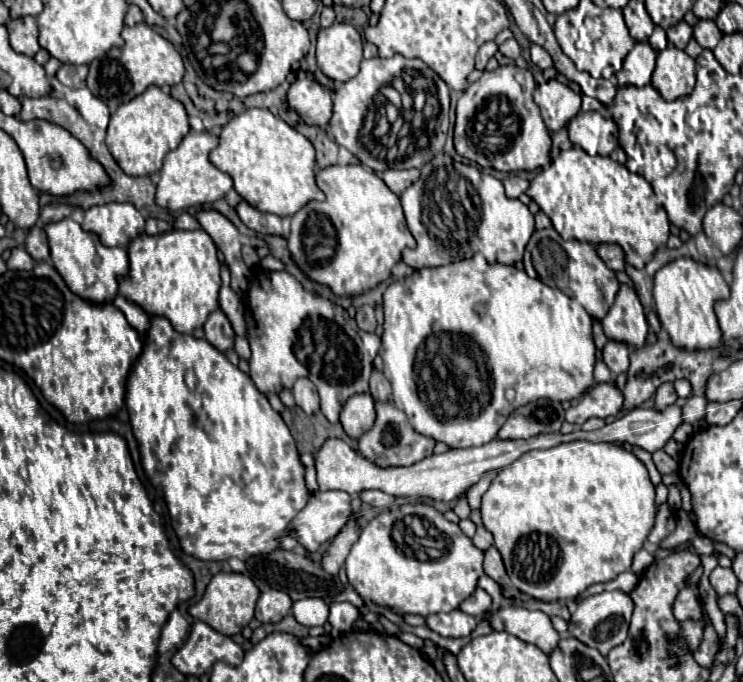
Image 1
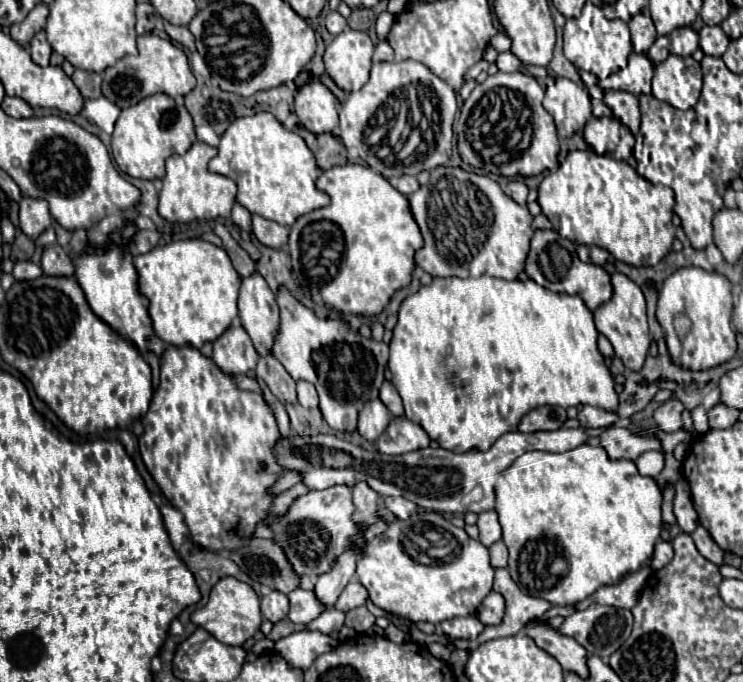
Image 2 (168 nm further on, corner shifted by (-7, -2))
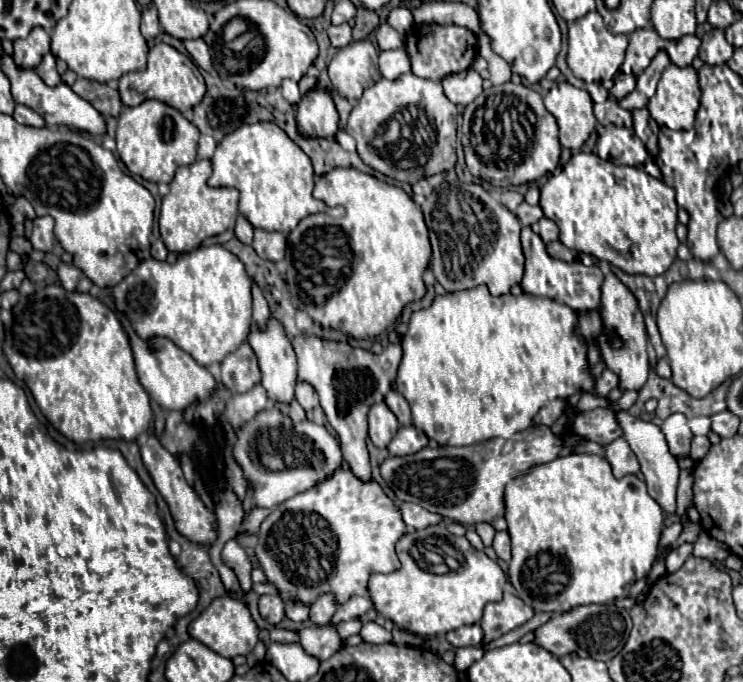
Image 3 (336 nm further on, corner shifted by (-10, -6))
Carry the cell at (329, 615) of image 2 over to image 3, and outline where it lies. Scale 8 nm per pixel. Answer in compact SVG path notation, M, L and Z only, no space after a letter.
M334 625L328 627L306 627L300 629L300 645L304 647L304 651L312 657L316 657L318 661L324 661L328 657L332 657L338 649L340 649L340 637L336 633Z

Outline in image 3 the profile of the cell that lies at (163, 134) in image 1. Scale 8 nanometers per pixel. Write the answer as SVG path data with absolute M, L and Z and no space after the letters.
M148 99L136 107L126 107L116 125L118 155L126 163L128 171L154 183L170 183L180 165L196 161L198 135L196 127L186 121L180 111L154 99Z

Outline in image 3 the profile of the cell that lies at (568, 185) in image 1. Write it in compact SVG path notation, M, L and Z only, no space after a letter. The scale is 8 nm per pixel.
M576 153L540 189L540 207L560 229L560 241L600 261L642 275L662 275L676 259L678 205L672 187L646 171L604 161L594 153Z

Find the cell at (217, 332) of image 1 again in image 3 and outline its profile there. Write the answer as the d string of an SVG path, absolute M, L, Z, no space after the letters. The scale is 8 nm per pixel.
M242 343L234 353L230 353L222 365L220 381L226 389L236 393L246 393L260 383L260 369L256 355L248 343Z

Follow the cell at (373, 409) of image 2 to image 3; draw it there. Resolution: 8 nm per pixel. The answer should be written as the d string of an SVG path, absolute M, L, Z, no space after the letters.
M376 403L372 405L372 411L368 413L368 425L370 425L370 439L376 447L384 449L390 439L398 431L398 419L392 415L386 403Z

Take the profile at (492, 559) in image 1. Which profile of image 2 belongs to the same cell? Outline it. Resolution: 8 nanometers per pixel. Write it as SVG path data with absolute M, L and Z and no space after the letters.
M497 541L489 547L489 553L491 553L491 567L493 569L503 569L507 567L507 547L503 541Z

